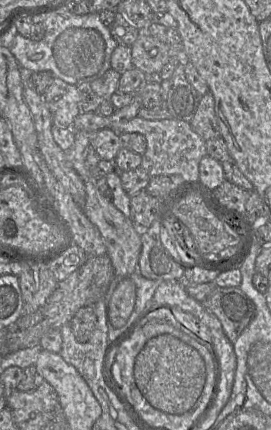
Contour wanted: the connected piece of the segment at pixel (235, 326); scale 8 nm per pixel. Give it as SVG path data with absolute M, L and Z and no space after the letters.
M214 286L206 300L200 303L219 319L225 335L232 343L234 343L255 316L254 303L239 287Z

